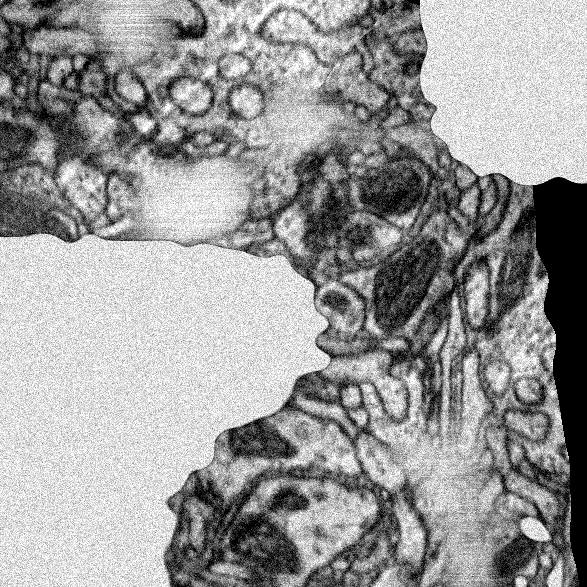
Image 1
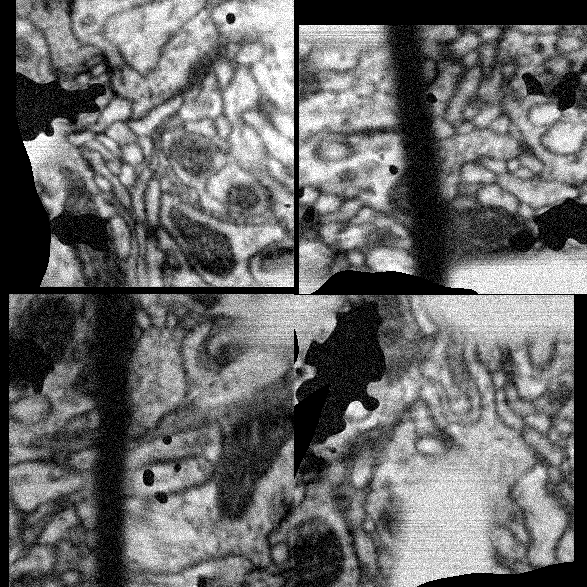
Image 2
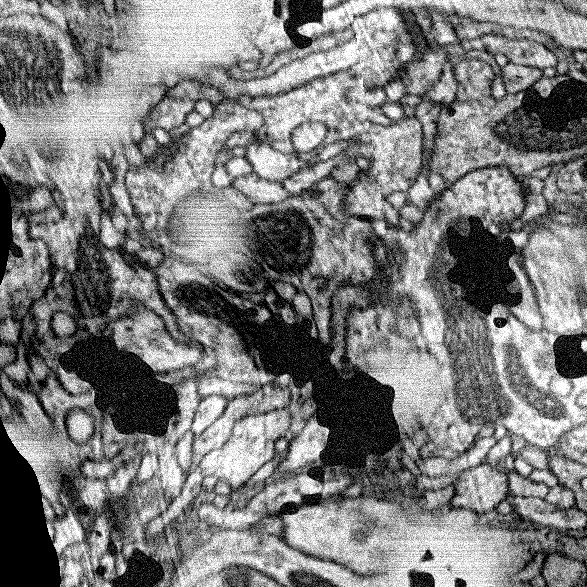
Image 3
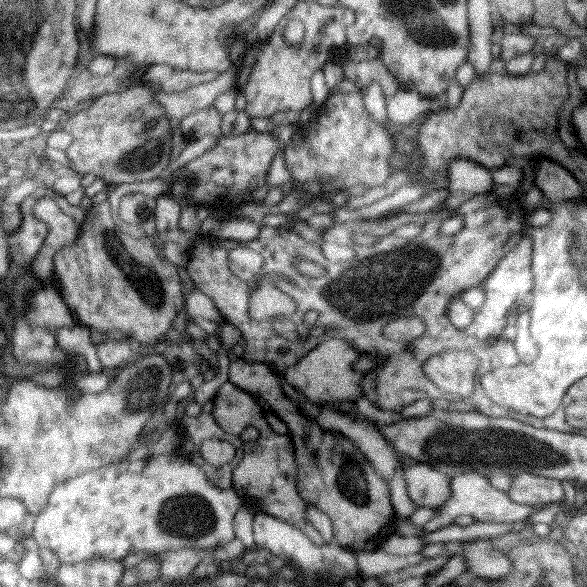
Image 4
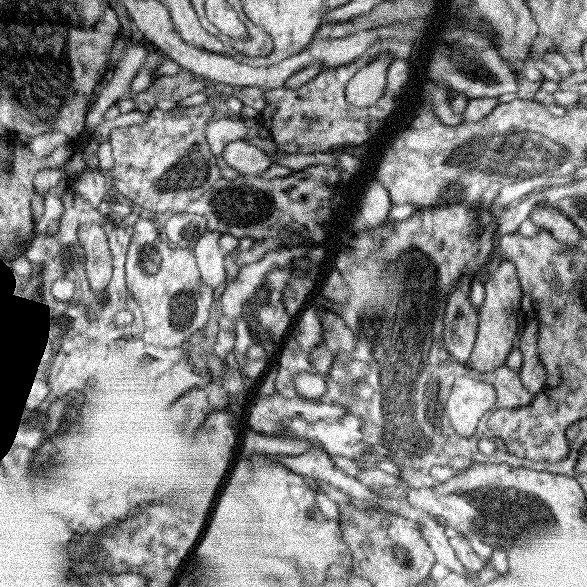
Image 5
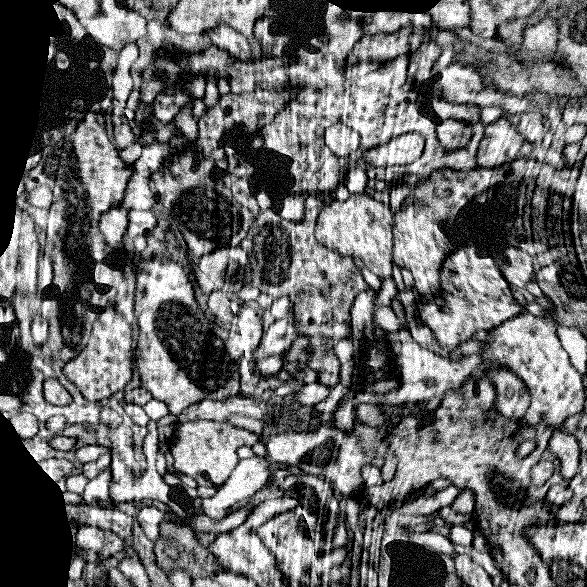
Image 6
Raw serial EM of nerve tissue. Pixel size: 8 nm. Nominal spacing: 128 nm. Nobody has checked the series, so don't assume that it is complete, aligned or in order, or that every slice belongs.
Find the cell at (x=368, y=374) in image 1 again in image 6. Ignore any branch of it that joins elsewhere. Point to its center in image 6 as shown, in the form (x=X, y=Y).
(x=248, y=424)

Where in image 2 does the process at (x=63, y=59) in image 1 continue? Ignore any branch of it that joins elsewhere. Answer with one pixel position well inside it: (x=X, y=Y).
(x=157, y=315)

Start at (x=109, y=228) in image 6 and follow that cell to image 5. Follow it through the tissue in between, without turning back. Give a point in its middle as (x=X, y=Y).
(x=92, y=184)

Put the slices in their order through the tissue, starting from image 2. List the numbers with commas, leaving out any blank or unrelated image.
2, 1, 6, 3, 5, 4

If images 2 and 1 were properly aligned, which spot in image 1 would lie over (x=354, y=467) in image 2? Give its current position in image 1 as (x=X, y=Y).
(x=564, y=507)

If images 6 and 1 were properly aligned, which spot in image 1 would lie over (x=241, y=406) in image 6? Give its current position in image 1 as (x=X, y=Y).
(x=362, y=349)

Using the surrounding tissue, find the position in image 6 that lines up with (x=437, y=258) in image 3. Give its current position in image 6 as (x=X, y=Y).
(x=428, y=337)

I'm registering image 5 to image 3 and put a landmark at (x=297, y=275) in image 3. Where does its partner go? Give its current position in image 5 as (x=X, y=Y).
(x=238, y=240)

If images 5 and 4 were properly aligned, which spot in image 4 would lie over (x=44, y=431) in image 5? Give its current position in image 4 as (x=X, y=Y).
(x=4, y=418)

